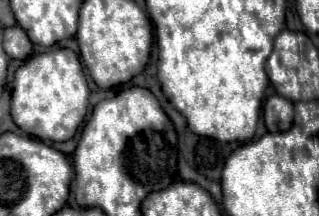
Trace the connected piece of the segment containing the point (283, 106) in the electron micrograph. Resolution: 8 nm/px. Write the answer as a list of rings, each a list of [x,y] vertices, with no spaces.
[[[272,95],[264,103],[264,123],[270,133],[288,131],[292,127],[292,117],[294,117],[294,105],[290,99]]]

